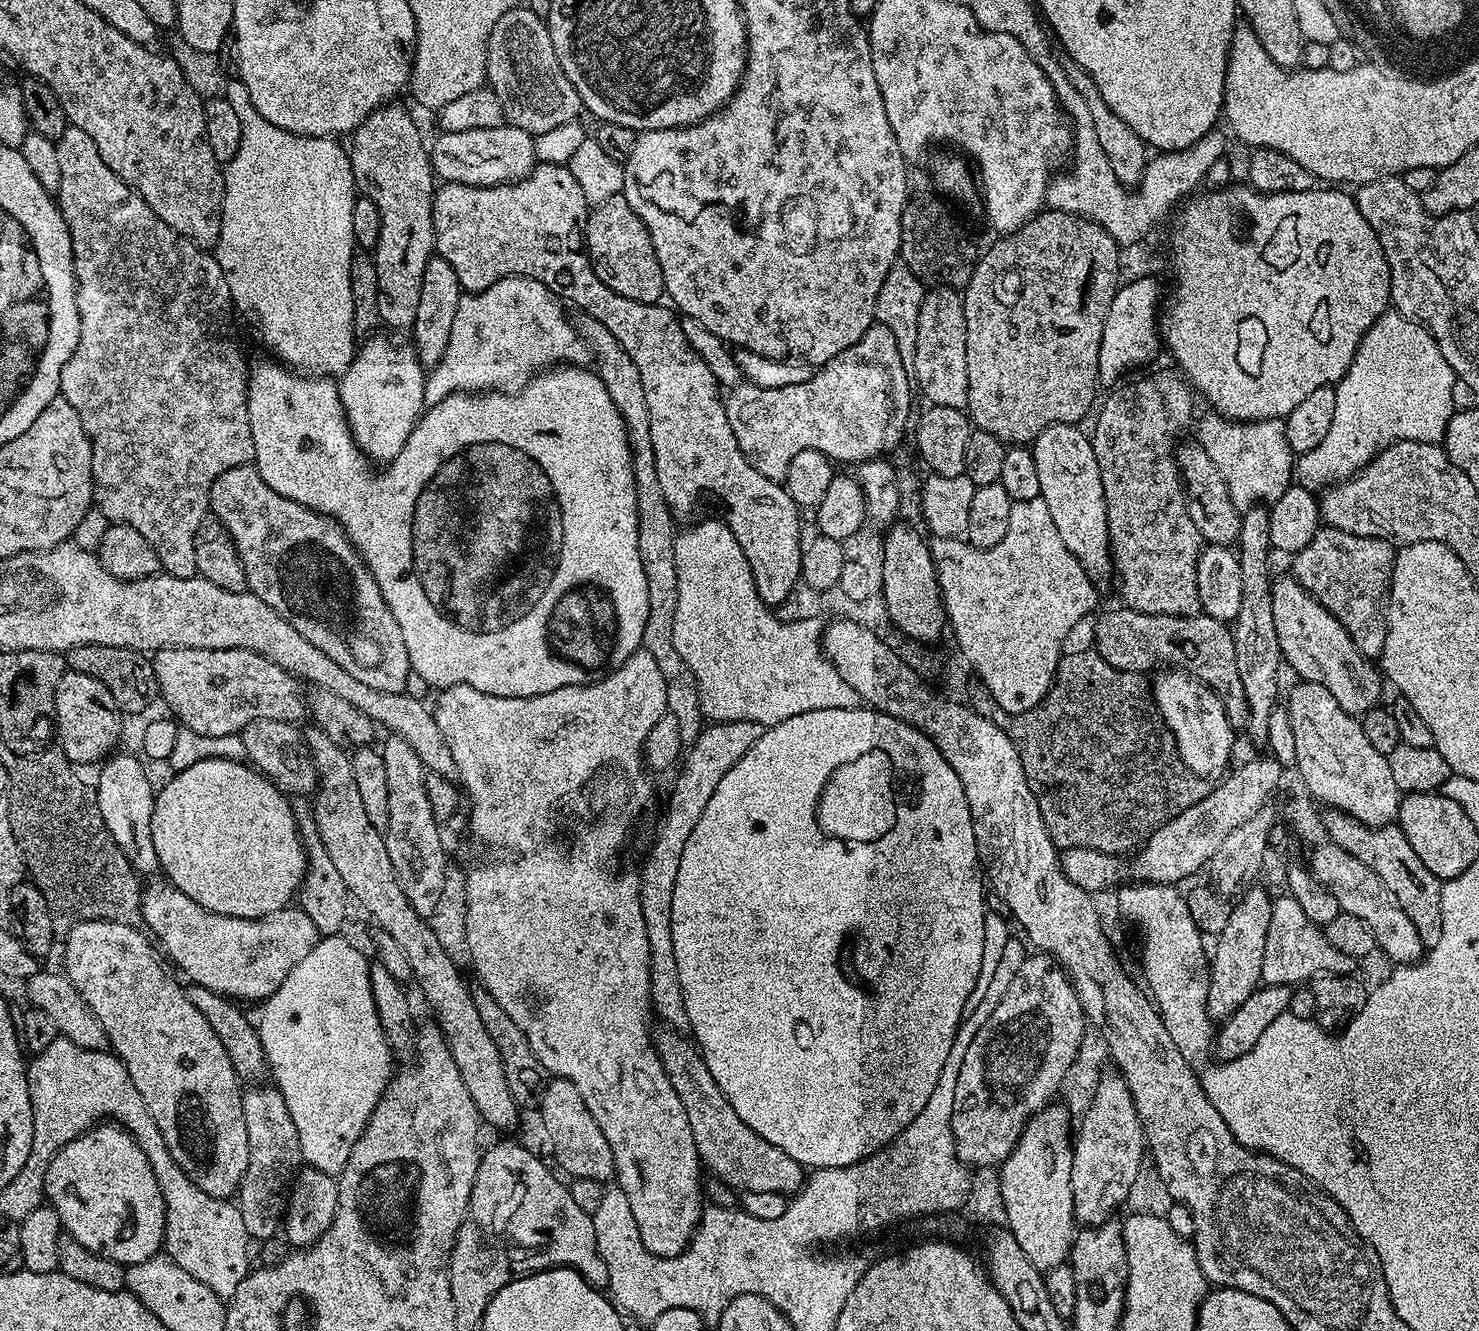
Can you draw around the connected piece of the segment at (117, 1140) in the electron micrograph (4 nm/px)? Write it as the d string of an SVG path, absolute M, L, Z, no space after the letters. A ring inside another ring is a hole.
M101 1122L89 1128L54 1154L46 1170L44 1200L56 1212L61 1229L102 1258L127 1266L146 1262L164 1247L166 1206L158 1190L158 1178L154 1178L154 1170L150 1170L150 1162L138 1142L115 1122Z

